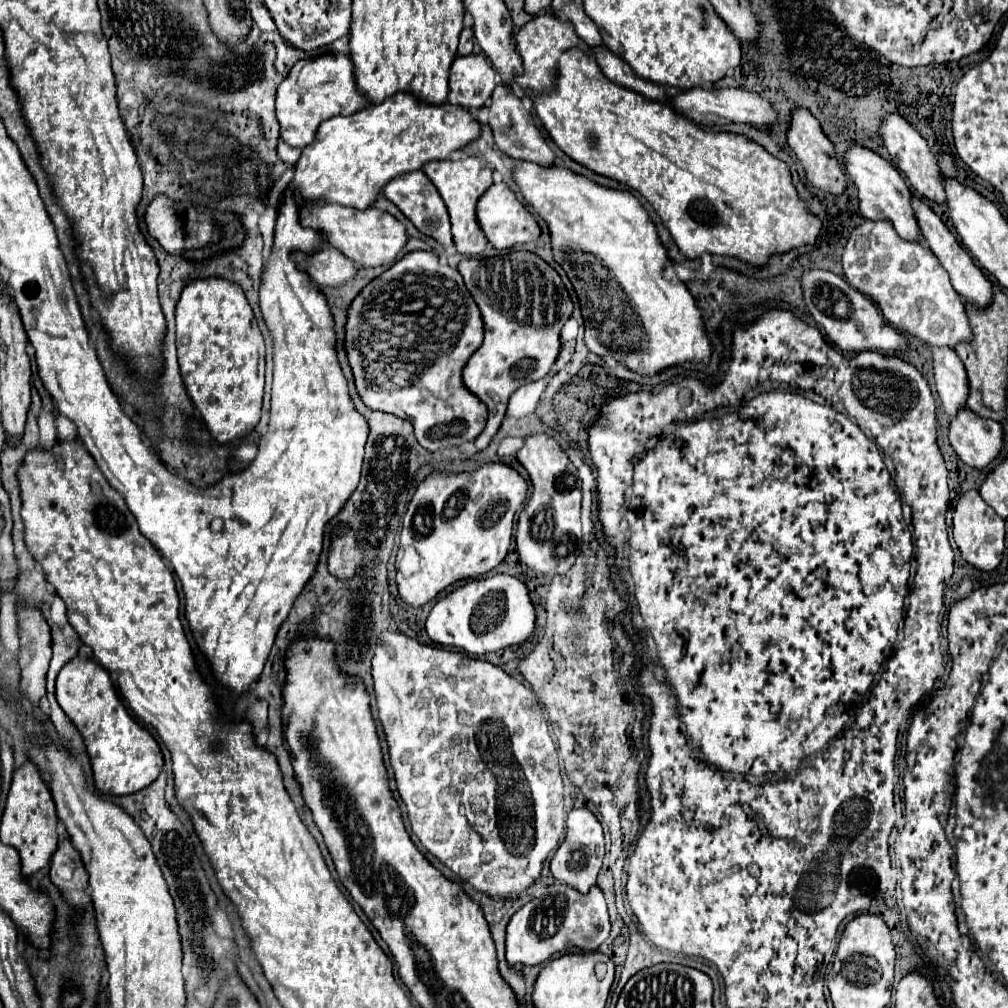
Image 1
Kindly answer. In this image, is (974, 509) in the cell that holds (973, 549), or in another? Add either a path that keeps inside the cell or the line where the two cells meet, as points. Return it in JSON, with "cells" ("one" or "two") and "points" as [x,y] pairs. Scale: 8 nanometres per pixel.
{"cells":"one","points":[[978,542]]}

